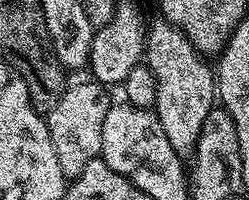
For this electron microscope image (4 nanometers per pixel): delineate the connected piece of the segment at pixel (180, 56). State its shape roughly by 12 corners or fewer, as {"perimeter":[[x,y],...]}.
{"perimeter":[[178,27],[149,28],[154,112],[193,160],[216,103],[215,72]]}

